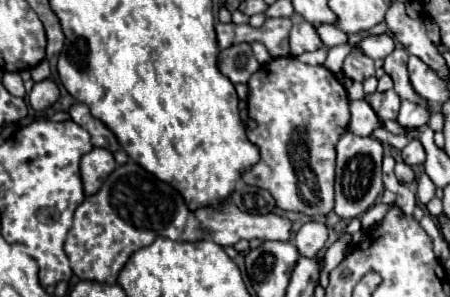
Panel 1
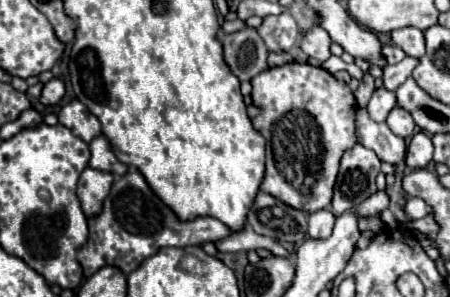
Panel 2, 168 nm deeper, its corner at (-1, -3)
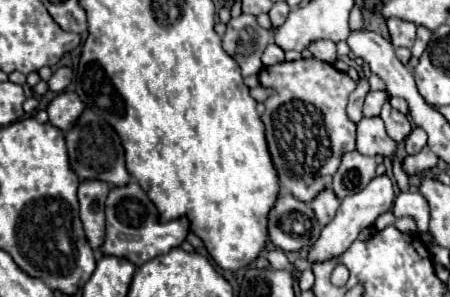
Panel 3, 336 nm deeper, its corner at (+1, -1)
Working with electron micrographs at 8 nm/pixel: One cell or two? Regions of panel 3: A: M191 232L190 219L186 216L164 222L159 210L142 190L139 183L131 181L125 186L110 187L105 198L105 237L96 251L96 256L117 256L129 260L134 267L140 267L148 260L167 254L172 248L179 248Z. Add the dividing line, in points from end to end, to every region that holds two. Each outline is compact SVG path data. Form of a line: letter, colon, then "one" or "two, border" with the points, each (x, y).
A: one

